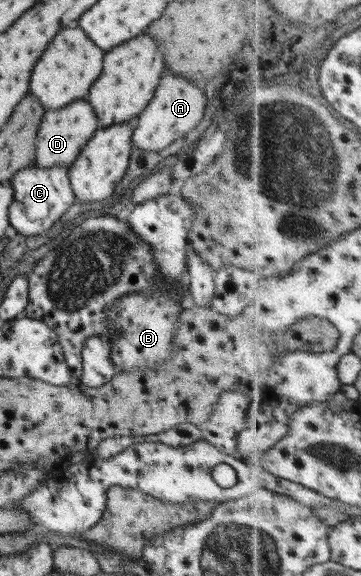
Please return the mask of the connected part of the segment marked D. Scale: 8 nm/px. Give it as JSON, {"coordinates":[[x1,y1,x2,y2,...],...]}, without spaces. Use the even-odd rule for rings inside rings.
{"coordinates":[[74,100,65,108,59,110,49,109,44,111,40,127,34,140,34,163,38,167,50,167,55,165,69,166,75,161,82,146,91,138,98,128,94,110,85,100]]}

